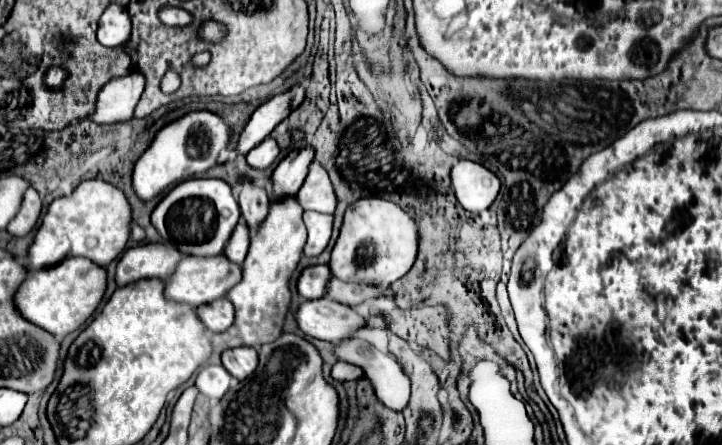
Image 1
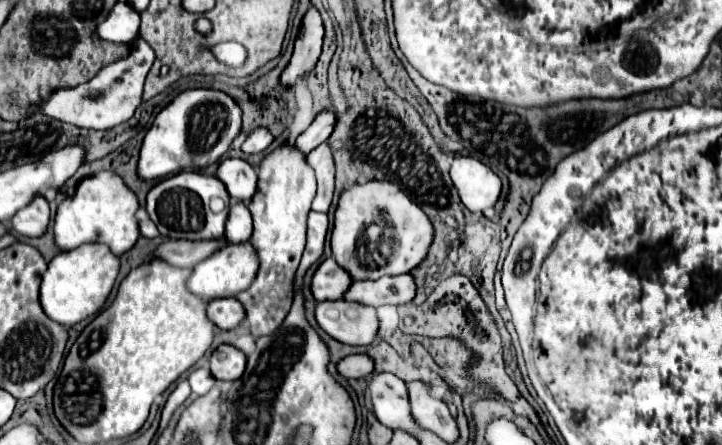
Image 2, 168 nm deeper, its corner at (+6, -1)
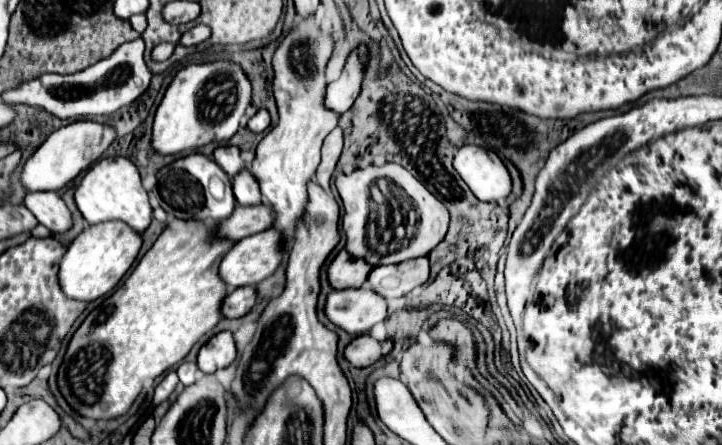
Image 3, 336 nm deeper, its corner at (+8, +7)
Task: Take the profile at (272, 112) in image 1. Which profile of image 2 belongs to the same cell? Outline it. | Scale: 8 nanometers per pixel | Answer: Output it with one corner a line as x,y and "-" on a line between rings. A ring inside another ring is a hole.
310,6
302,20
292,60
282,74
284,86
292,86
300,74
308,74
316,66
316,60
318,60
320,48
322,48
322,38
324,38
322,16
314,6

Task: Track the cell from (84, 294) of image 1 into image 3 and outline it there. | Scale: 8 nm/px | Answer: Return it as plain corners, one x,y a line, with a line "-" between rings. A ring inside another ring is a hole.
110,220
94,226
86,226
66,248
64,256
58,264
58,284
62,292
80,302
92,302
106,292
110,292
120,278
128,272
132,262
136,260
136,254
142,246
140,234
136,234
132,228
128,228
120,220

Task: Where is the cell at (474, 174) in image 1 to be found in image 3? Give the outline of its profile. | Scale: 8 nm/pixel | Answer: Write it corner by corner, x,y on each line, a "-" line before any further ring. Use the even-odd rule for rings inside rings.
462,146
454,156
454,168
472,194
484,202
504,200
512,190
512,180
502,160
480,146

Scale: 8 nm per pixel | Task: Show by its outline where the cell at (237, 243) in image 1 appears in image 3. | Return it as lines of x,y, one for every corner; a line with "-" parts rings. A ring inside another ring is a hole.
248,170
240,172
240,174
234,178
232,188
234,188
236,204
240,204
240,206
258,206
258,204
260,204
258,184
256,184
256,180
252,178
252,174
250,174

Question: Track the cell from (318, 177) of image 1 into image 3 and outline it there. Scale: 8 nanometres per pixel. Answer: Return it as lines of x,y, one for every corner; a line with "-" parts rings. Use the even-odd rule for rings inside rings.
334,128
324,138
324,144
322,144
322,162
320,162
318,172
316,172
316,184
320,184
326,192
330,192
330,178
332,178
332,172
334,172
336,162
340,158
340,152
342,152
342,130

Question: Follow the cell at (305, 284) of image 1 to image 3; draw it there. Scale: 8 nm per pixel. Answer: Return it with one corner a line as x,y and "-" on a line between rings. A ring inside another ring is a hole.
340,250
330,262
326,274
334,290
344,290
344,288
360,288
366,282
370,270
372,266
368,266
364,260
352,258
346,250

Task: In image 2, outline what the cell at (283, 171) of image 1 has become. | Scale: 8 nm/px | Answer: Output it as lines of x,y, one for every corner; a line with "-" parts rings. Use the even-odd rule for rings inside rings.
330,110
320,112
316,116
316,120
296,138
296,146
304,154
308,154
312,148
316,148
318,144
322,144
322,142
326,142
330,138
334,126
336,126
336,114
330,112

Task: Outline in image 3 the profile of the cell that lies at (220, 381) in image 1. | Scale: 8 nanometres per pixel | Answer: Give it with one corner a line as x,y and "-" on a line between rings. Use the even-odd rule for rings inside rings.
182,362
176,372
178,372
178,376
180,376
180,382
182,382
184,386
190,386
190,384
196,382
198,366
196,366
196,362

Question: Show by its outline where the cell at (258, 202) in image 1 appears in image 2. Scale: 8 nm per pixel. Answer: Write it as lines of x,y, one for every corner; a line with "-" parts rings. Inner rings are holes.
226,158
220,162
216,176
224,182
234,200
250,202
250,196
256,192
256,172
242,158

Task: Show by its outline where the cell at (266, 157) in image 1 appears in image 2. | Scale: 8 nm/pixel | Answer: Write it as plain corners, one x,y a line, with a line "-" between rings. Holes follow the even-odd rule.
256,128
246,140
244,140
244,144
242,144
242,152
246,152
246,154
256,154
256,152
262,152
262,150
266,150
270,144
272,144
272,134
270,134
270,130
266,130
266,128

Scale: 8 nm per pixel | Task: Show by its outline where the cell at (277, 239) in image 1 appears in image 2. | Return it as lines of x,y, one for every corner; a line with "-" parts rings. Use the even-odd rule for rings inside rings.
284,142
264,156
258,170
256,194
248,204
254,218
254,234
250,242
258,252
260,270
254,286
236,296
246,310
246,320
254,338
272,334
290,312
294,298
294,274
306,246
306,218
314,194
314,170
306,162
306,154
300,152
292,142

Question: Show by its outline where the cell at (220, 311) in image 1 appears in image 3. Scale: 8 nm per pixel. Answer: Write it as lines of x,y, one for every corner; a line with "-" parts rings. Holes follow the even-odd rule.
252,286
236,288
232,290
224,302
222,302
222,314
226,318
242,318
250,312
250,308
256,304
256,290

